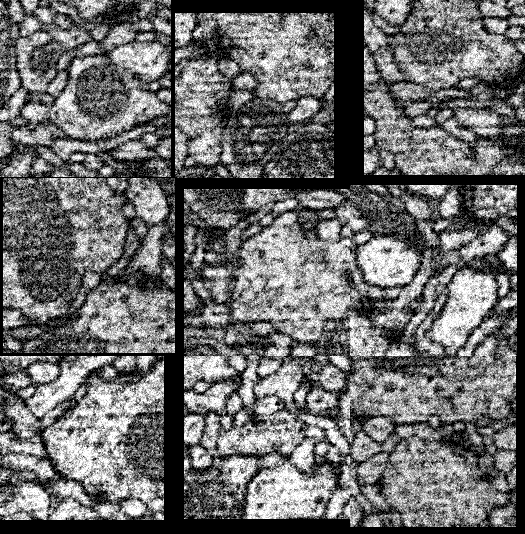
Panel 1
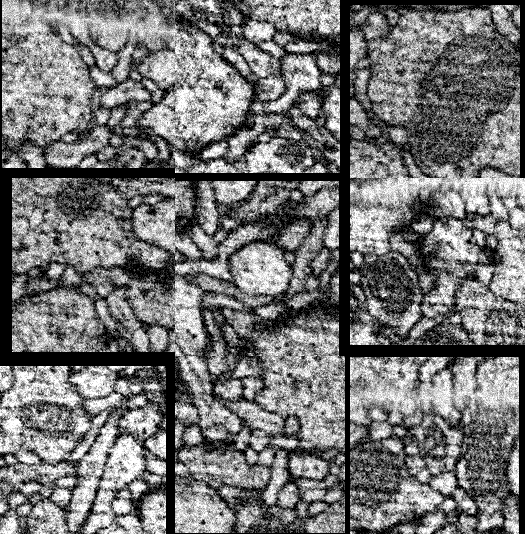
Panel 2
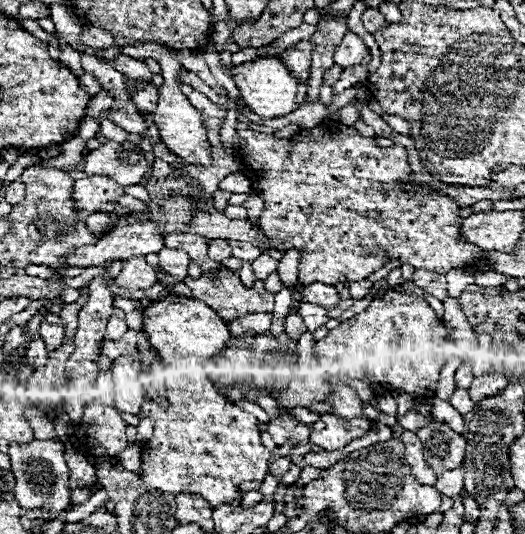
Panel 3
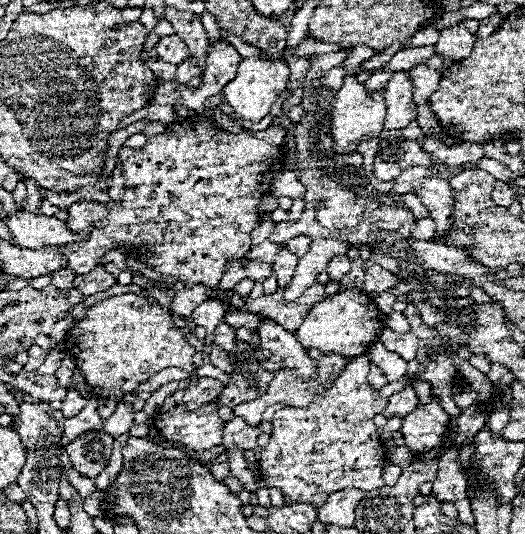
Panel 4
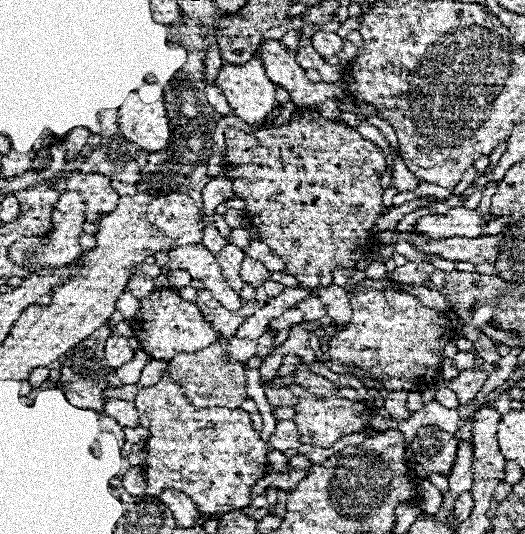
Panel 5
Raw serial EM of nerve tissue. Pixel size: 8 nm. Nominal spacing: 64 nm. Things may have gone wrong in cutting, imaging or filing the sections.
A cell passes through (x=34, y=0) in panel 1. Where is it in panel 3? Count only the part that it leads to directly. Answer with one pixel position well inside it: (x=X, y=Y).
(x=464, y=378)

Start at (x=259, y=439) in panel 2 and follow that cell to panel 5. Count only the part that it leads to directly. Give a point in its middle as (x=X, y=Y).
(x=254, y=274)

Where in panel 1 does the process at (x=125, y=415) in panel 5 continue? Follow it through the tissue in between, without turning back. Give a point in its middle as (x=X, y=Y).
(x=179, y=23)

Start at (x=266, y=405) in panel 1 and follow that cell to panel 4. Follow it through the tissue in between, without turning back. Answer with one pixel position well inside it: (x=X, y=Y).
(x=299, y=245)

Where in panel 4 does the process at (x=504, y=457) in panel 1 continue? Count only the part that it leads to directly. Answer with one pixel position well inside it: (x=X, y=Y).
(x=208, y=315)

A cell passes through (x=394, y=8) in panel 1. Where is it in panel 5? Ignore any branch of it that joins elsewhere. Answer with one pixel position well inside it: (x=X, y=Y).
(x=60, y=247)

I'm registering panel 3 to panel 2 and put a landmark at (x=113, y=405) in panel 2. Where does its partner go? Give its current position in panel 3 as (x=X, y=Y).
(x=124, y=218)

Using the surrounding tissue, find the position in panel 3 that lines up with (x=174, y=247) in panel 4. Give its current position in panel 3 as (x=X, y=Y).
(x=344, y=247)

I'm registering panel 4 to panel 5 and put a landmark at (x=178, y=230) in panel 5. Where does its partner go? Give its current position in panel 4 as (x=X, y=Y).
(x=335, y=227)

